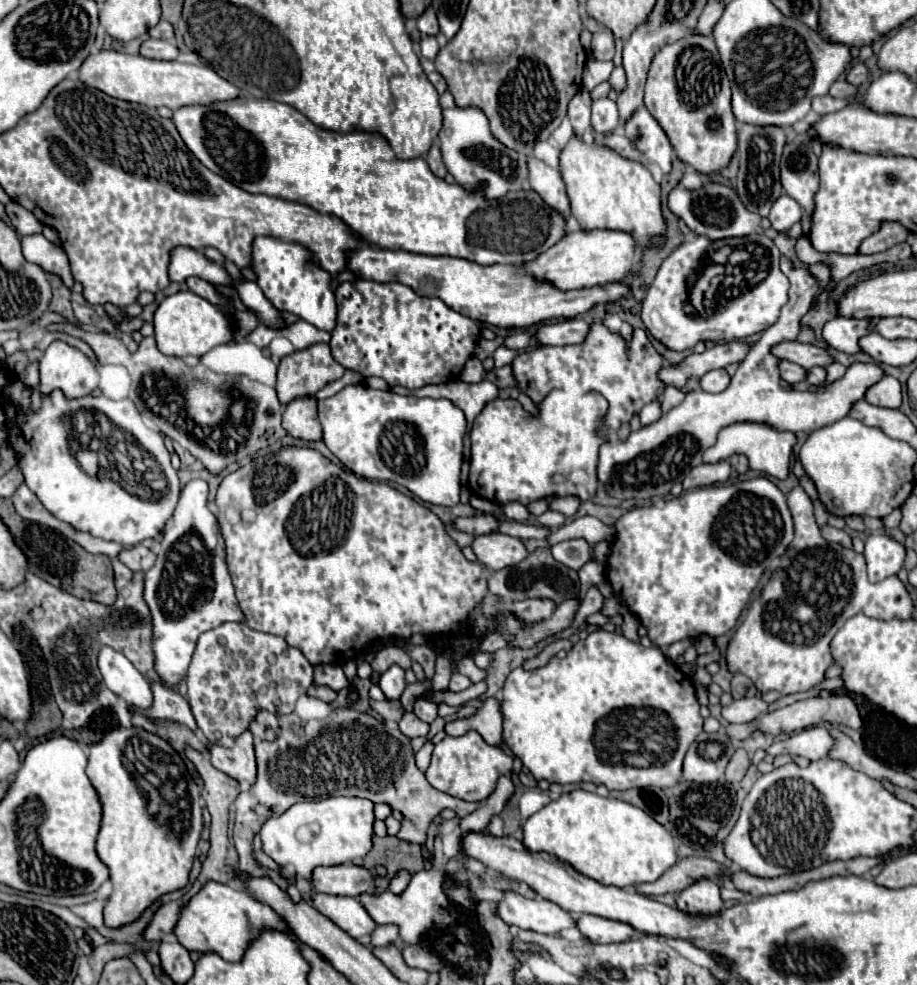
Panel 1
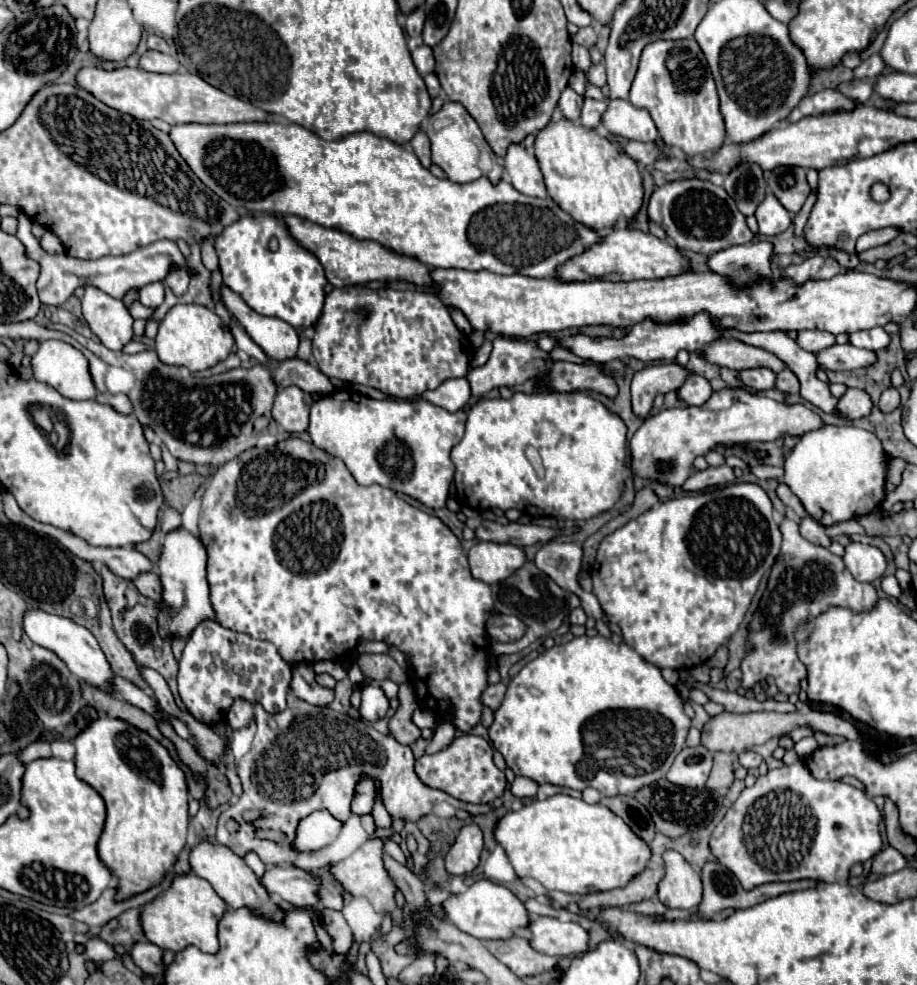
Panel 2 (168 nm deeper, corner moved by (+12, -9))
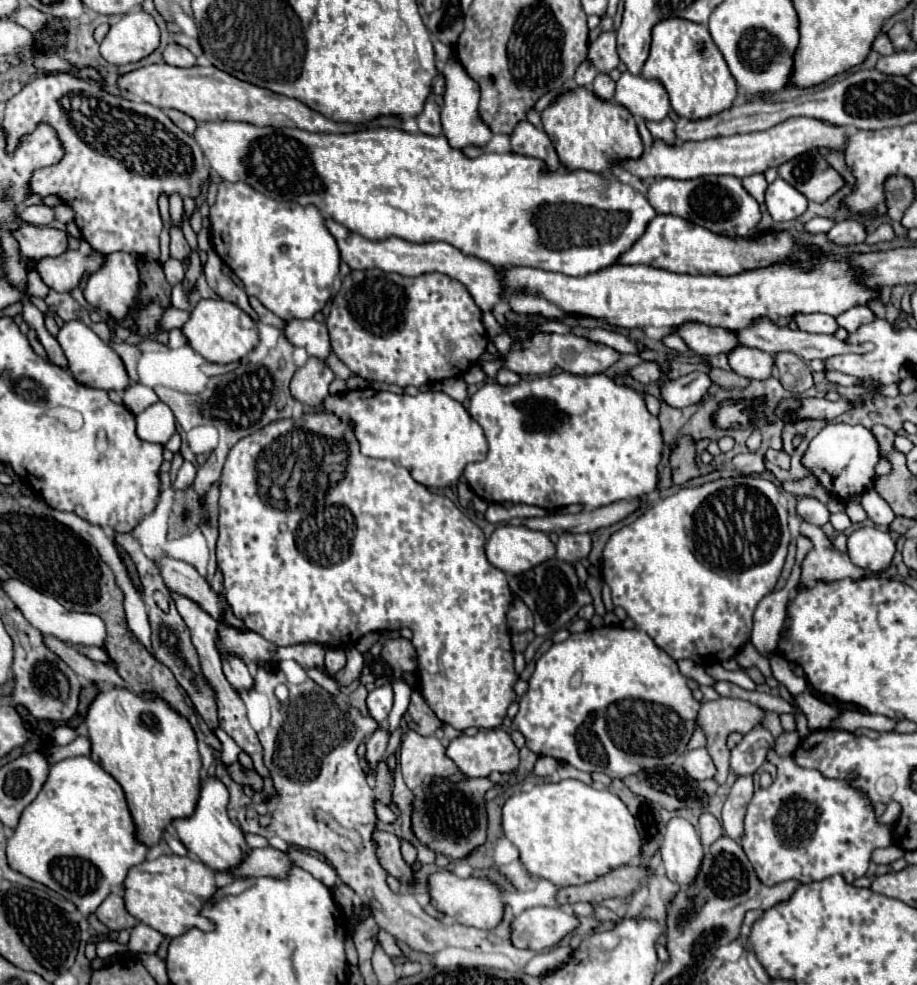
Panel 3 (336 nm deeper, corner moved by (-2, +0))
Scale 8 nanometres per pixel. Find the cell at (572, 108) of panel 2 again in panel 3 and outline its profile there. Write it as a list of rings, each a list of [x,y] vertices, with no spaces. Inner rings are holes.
[[[586,58],[586,60],[584,60],[584,62],[578,66],[574,80],[576,80],[576,84],[578,84],[578,86],[584,86],[584,88],[592,88],[592,82],[594,82],[596,74],[598,74],[596,66],[594,66],[594,64],[592,64],[592,62]]]

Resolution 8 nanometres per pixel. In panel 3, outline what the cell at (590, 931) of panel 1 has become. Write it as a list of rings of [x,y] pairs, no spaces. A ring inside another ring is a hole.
[[[536,906],[524,910],[510,924],[510,942],[516,948],[530,948],[534,952],[552,948],[558,944],[568,932],[578,926],[578,920],[560,910]]]

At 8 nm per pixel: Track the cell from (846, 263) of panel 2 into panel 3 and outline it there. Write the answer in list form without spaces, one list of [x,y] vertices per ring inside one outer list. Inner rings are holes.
[[[888,222],[880,224],[876,228],[876,232],[872,232],[868,238],[866,238],[866,244],[876,244],[876,242],[886,242],[886,240],[892,240],[894,238],[894,230]]]

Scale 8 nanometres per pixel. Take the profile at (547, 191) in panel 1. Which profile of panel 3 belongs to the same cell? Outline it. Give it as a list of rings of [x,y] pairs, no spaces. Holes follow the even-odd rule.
[[[522,120],[522,122],[518,122],[518,126],[514,128],[514,134],[510,134],[510,138],[512,138],[512,152],[540,158],[546,162],[548,170],[558,170],[558,166],[560,166],[558,154],[552,146],[548,134],[542,128],[536,128],[528,120]]]

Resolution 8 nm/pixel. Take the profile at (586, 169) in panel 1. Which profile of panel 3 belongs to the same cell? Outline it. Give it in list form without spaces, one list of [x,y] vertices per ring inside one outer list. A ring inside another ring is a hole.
[[[574,88],[560,94],[542,112],[544,132],[550,136],[560,162],[566,168],[582,168],[590,172],[610,170],[624,158],[638,158],[644,152],[634,116],[612,100],[602,100],[586,88]]]

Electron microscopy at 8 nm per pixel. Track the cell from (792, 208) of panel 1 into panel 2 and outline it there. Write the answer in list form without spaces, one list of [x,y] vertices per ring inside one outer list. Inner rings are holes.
[[[768,193],[766,199],[758,205],[756,219],[760,225],[760,235],[766,235],[766,237],[780,235],[792,225],[790,213],[782,207],[782,203],[772,193]]]

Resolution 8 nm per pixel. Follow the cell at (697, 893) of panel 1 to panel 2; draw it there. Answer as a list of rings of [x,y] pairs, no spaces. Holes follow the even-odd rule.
[[[676,851],[664,853],[666,875],[658,885],[658,897],[668,909],[694,909],[702,899],[700,875]]]

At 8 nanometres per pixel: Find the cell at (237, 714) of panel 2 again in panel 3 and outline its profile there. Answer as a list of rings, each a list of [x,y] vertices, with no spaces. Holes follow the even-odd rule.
[[[222,658],[222,670],[228,678],[228,682],[240,692],[240,690],[250,690],[254,684],[254,678],[248,670],[248,666],[240,658]]]

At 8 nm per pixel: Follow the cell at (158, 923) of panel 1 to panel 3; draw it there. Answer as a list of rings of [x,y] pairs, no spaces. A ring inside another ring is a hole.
[[[114,890],[114,892],[108,894],[108,898],[98,906],[96,916],[98,916],[98,920],[100,920],[104,926],[108,926],[110,930],[116,930],[116,932],[120,932],[120,930],[124,930],[124,928],[130,930],[130,928],[134,928],[134,924],[136,924],[136,918],[126,912],[124,900],[122,900],[122,896],[118,894],[118,890]]]

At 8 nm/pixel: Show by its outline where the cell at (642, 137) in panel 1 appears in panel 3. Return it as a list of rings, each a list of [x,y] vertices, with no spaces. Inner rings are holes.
[[[622,72],[616,82],[614,102],[626,106],[644,120],[662,120],[670,112],[670,98],[658,80],[646,80],[638,74]]]

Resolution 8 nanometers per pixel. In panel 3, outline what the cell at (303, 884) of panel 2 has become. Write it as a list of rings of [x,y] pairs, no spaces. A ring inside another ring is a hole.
[[[252,848],[248,850],[248,854],[242,858],[242,862],[238,866],[234,866],[230,872],[230,876],[242,876],[242,878],[250,878],[250,876],[286,876],[286,870],[292,866],[290,858],[272,848]]]

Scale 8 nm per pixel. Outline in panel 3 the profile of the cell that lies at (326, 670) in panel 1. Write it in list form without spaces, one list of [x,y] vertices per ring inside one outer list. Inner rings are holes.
[[[330,648],[330,650],[326,652],[326,670],[328,670],[328,672],[338,672],[338,670],[344,668],[344,664],[346,664],[346,654],[344,654],[344,650],[340,650],[340,648]]]

